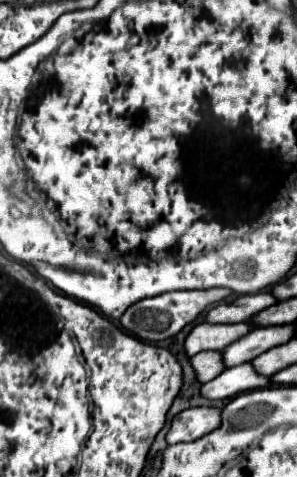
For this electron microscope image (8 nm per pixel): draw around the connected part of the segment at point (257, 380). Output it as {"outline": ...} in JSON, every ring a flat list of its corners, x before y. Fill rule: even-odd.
{"outline":[[240,364,234,368,226,368,220,376,210,380,208,384,202,384,202,396,210,400,222,400,222,398,232,398,240,392,256,390,256,388,266,388,270,386,270,378,256,374,256,370,250,364]]}

